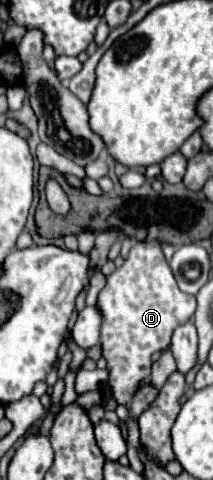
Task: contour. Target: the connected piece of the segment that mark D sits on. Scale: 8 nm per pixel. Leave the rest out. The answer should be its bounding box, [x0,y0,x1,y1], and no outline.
[97,240,195,404]

